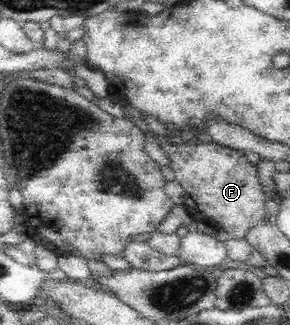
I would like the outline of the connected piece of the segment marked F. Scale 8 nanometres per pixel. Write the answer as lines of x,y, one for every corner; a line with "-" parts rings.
169,136
158,137
156,141
169,160
175,180
184,189
195,219
206,221
217,230
223,229
235,239
243,239
252,227
262,223
267,197
258,168
245,155
213,141
177,144
172,143

